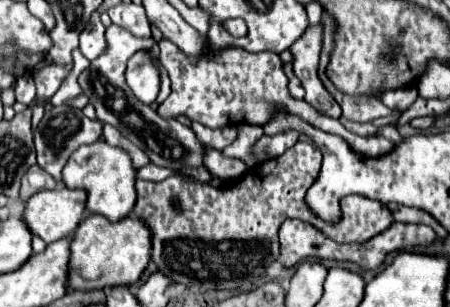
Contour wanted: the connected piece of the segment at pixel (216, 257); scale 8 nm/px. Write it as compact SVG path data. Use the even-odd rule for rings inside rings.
M299 141L295 147L285 151L277 161L271 159L271 161L261 163L261 175L259 175L259 167L251 167L231 187L229 185L211 187L213 175L205 167L179 169L173 177L167 177L161 183L137 179L137 203L135 203L133 213L139 215L145 223L149 223L153 231L153 257L151 259L157 265L163 263L163 273L167 277L183 285L197 285L197 287L207 285L209 289L219 289L219 291L239 289L245 281L261 279L265 275L265 269L279 257L279 227L289 217L313 223L337 243L369 241L371 237L385 231L393 223L393 217L385 205L381 205L379 201L373 201L367 197L355 197L355 195L347 195L339 201L341 219L337 223L321 221L305 203L305 193L315 183L319 169L321 169L321 151L305 141ZM175 199L179 199L179 207L181 207L179 211L173 205Z

